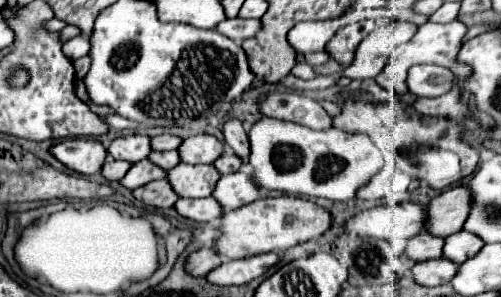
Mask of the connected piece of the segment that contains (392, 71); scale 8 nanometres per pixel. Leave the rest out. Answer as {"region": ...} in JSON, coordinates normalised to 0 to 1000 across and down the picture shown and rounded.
{"region":[[[904,67],[904,74],[896,74],[896,81],[864,81],[864,74],[840,81],[836,101],[832,101],[832,114],[828,114],[816,141],[808,141],[808,148],[800,148],[800,155],[788,162],[788,175],[784,175],[780,195],[772,202],[768,229],[749,256],[752,283],[768,290],[768,296],[780,303],[784,316],[804,316],[804,310],[812,310],[812,283],[808,283],[812,242],[816,242],[816,229],[828,222],[828,215],[872,215],[872,222],[888,222],[888,229],[896,229],[896,236],[912,256],[916,283],[928,276],[928,269],[936,263],[940,229],[936,229],[936,215],[912,209],[912,182],[916,182],[920,155],[924,155],[928,114],[932,114],[932,88],[928,88],[924,74],[916,74],[916,67]]]}

